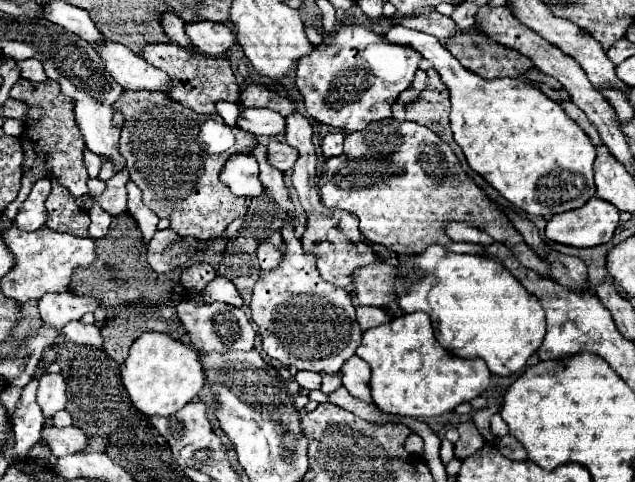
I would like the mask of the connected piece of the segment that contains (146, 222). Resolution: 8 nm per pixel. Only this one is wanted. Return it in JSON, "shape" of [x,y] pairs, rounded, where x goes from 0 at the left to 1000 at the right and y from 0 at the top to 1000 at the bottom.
{"shape":[[[203,373],[198,382],[200,394],[200,429],[202,442],[211,446],[220,479],[224,479],[224,500],[233,504],[243,483],[246,483],[246,467],[249,467],[249,446],[243,438],[236,438],[227,421],[224,421],[224,409],[220,409],[220,392],[211,384],[208,373]]]}

